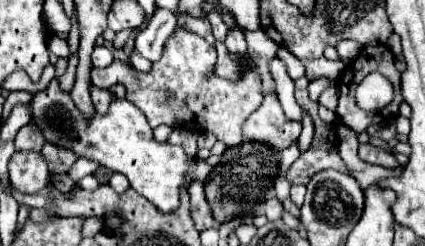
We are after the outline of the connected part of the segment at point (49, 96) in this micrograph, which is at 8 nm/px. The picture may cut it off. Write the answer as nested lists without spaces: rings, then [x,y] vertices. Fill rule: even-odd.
[[[52,79],[46,91],[34,95],[30,107],[34,113],[32,123],[36,123],[42,129],[42,133],[44,127],[54,127],[60,135],[62,147],[72,149],[82,157],[94,159],[100,165],[108,167],[110,171],[126,175],[130,187],[138,191],[142,197],[146,197],[162,213],[174,213],[180,207],[180,187],[188,187],[192,181],[206,183],[214,169],[200,157],[190,159],[182,147],[170,143],[158,143],[144,113],[126,99],[114,97],[108,115],[96,113],[94,121],[86,125],[86,121],[78,117],[78,109],[74,109],[70,95],[60,91],[58,79]]]

